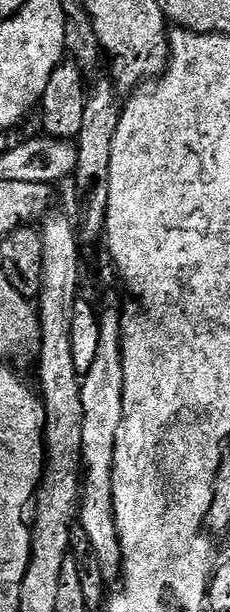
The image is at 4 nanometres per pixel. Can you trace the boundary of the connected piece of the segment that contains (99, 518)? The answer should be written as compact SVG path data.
M103 309L100 341L96 348L95 361L91 369L82 376L81 402L83 403L84 425L82 459L84 481L82 499L79 500L78 524L89 538L93 552L108 584L114 584L124 571L123 550L119 532L115 525L114 495L112 494L111 470L114 468L117 431L123 421L124 366L122 354L122 316L120 312Z

